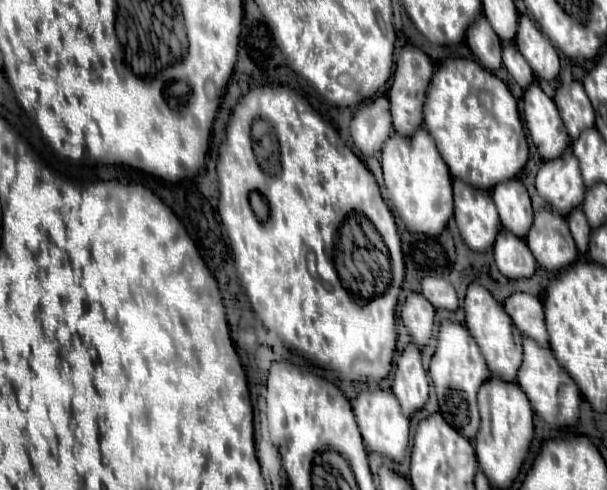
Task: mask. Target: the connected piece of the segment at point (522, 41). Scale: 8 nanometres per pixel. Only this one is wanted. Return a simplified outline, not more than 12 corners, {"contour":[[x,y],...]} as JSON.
{"contour":[[520,16],[516,42],[538,80],[558,76],[560,56],[530,16]]}

